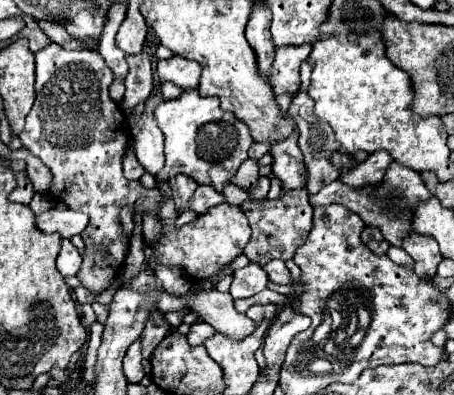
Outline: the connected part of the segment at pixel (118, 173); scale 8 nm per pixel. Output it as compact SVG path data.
M56 43L46 45L44 49L40 49L40 53L36 53L36 101L26 117L26 127L22 135L18 135L22 147L40 157L40 161L52 171L50 197L90 215L90 223L82 231L82 239L86 245L84 261L76 277L92 293L100 293L110 285L112 277L116 275L128 253L128 237L124 235L118 219L120 205L130 205L134 209L140 209L142 213L144 209L148 209L148 205L156 205L156 197L160 197L156 189L148 189L140 181L128 181L124 177L122 157L130 141L130 133L126 133L130 129L128 117L120 113L120 105L108 97L108 87L112 79L114 75L98 51L72 51Z

